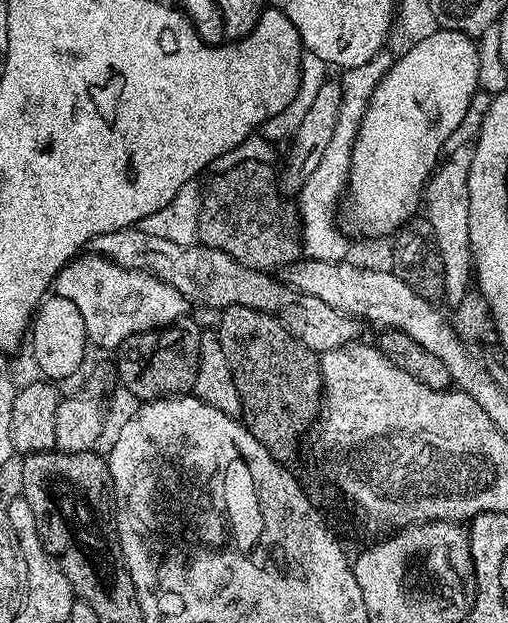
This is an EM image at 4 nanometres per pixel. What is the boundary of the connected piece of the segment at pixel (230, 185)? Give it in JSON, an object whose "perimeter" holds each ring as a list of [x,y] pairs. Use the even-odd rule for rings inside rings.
{"perimeter":[[[249,158],[246,162],[237,162],[230,170],[225,170],[222,174],[217,174],[205,186],[205,191],[200,191],[199,205],[197,208],[197,215],[199,216],[199,228],[197,229],[197,236],[200,245],[210,246],[219,252],[227,252],[227,256],[231,256],[239,264],[244,266],[251,266],[254,270],[270,271],[273,267],[281,266],[281,268],[288,267],[289,263],[298,261],[302,257],[303,247],[301,244],[301,219],[298,215],[296,205],[286,195],[281,193],[278,175],[273,174],[273,170],[265,162],[256,162],[255,159]]]}

